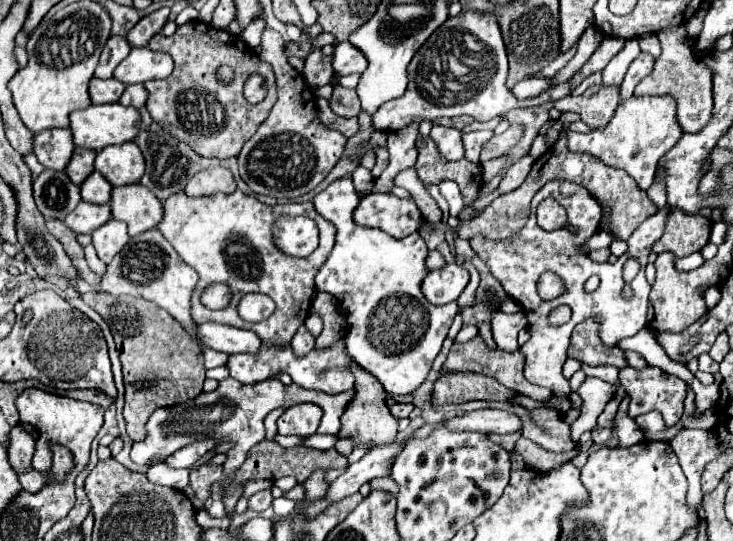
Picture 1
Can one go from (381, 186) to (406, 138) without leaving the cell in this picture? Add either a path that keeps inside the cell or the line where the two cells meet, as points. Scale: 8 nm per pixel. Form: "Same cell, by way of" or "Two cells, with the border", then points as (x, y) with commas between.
Same cell, by way of (394, 162)

